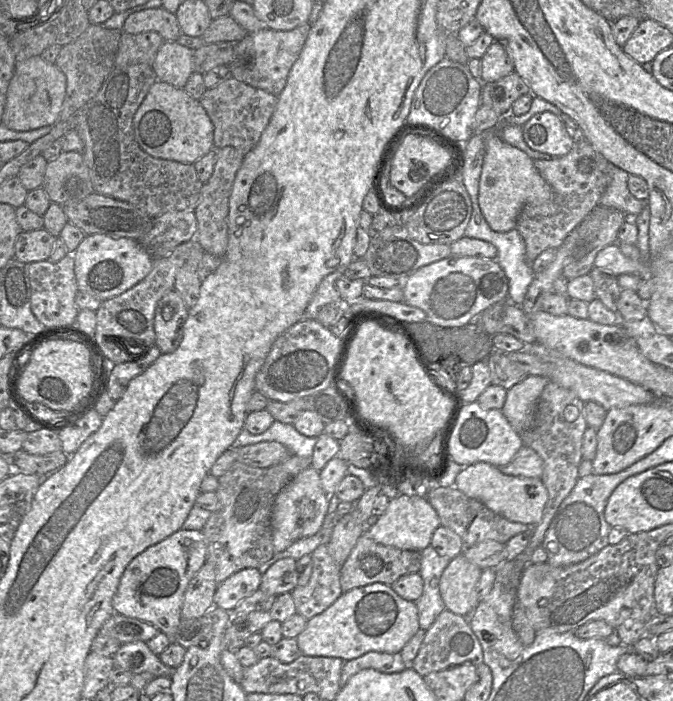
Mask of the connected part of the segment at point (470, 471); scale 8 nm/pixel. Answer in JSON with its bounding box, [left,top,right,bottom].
[454,462,548,527]

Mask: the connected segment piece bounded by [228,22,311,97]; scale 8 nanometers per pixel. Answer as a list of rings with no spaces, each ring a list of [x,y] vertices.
[[[307,22],[289,31],[265,27],[257,32],[247,33],[234,45],[234,57],[228,65],[231,76],[278,97],[286,85],[290,69],[299,57],[310,29]]]

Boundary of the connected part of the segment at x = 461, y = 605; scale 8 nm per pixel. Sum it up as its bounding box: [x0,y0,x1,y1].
[439,553,482,617]

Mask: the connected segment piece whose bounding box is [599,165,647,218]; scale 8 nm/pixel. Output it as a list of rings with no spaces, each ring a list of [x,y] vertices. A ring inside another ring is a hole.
[[[611,165],[610,182],[600,199],[600,205],[622,211],[628,218],[634,218],[643,210],[647,201],[635,198],[628,188],[629,173]]]

